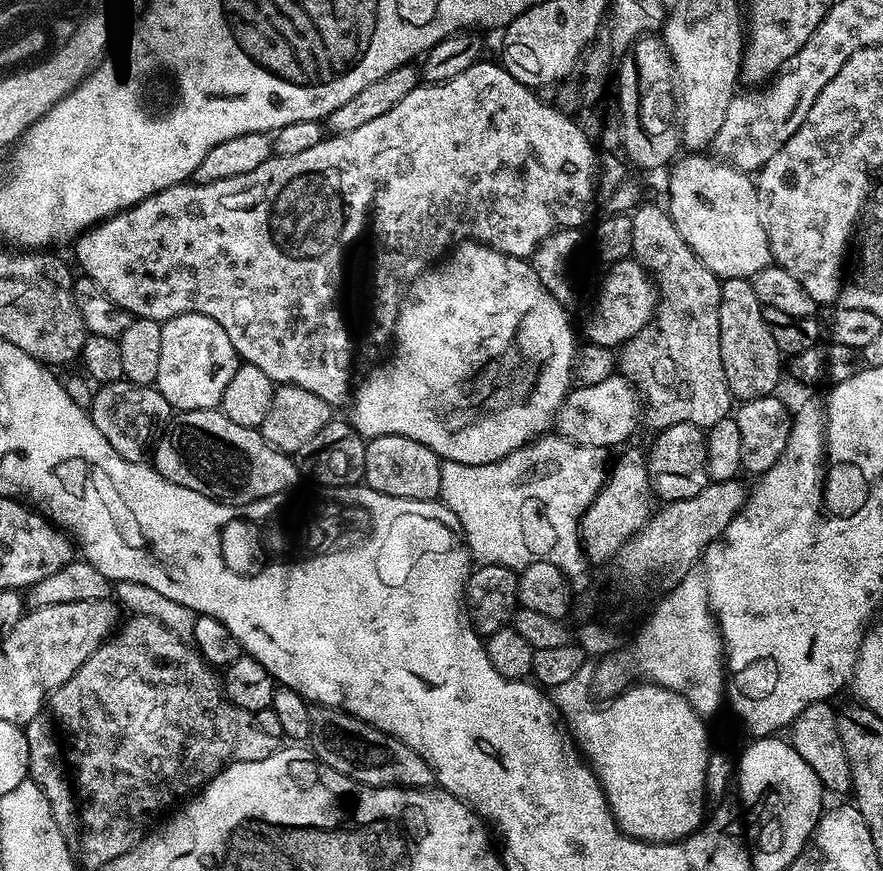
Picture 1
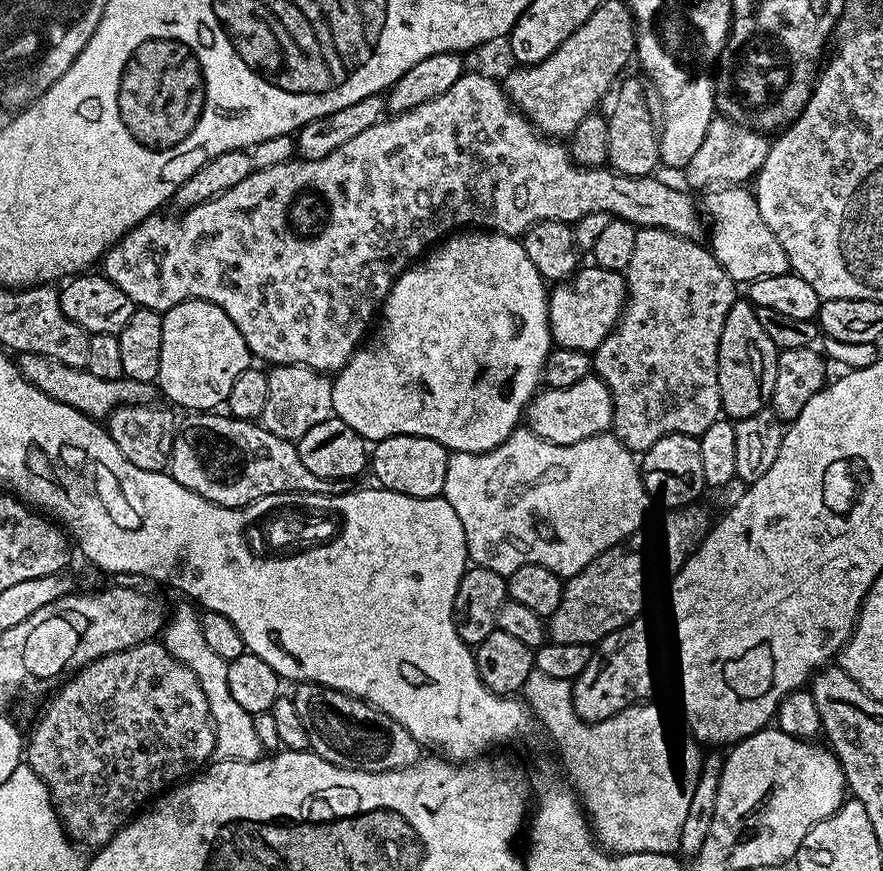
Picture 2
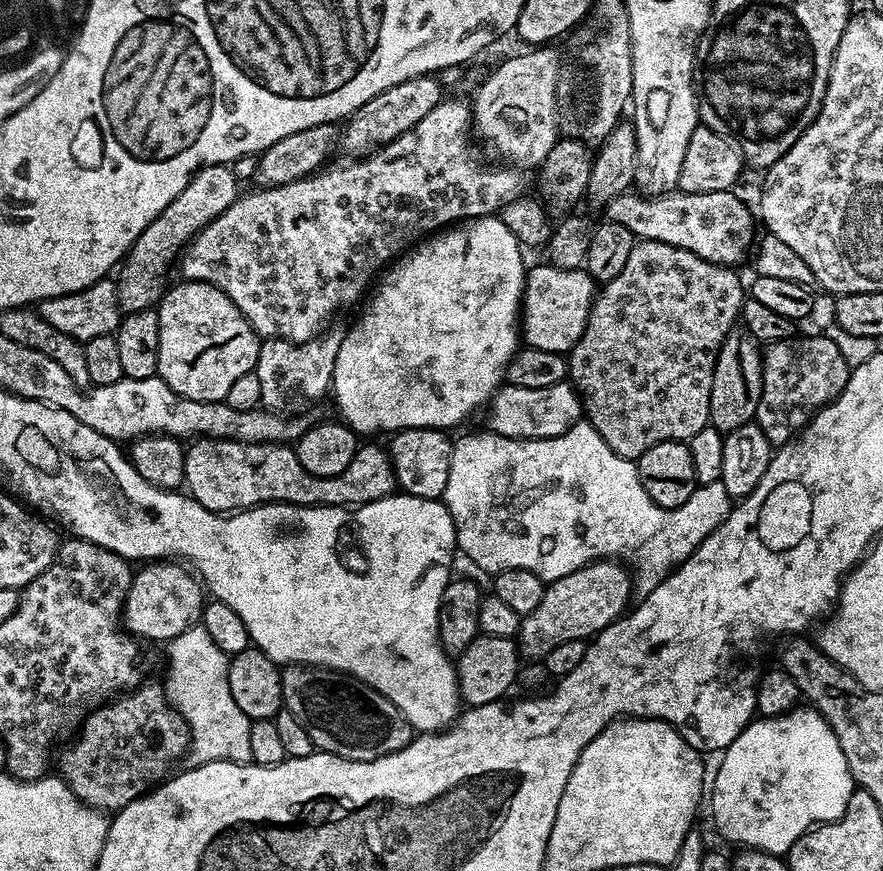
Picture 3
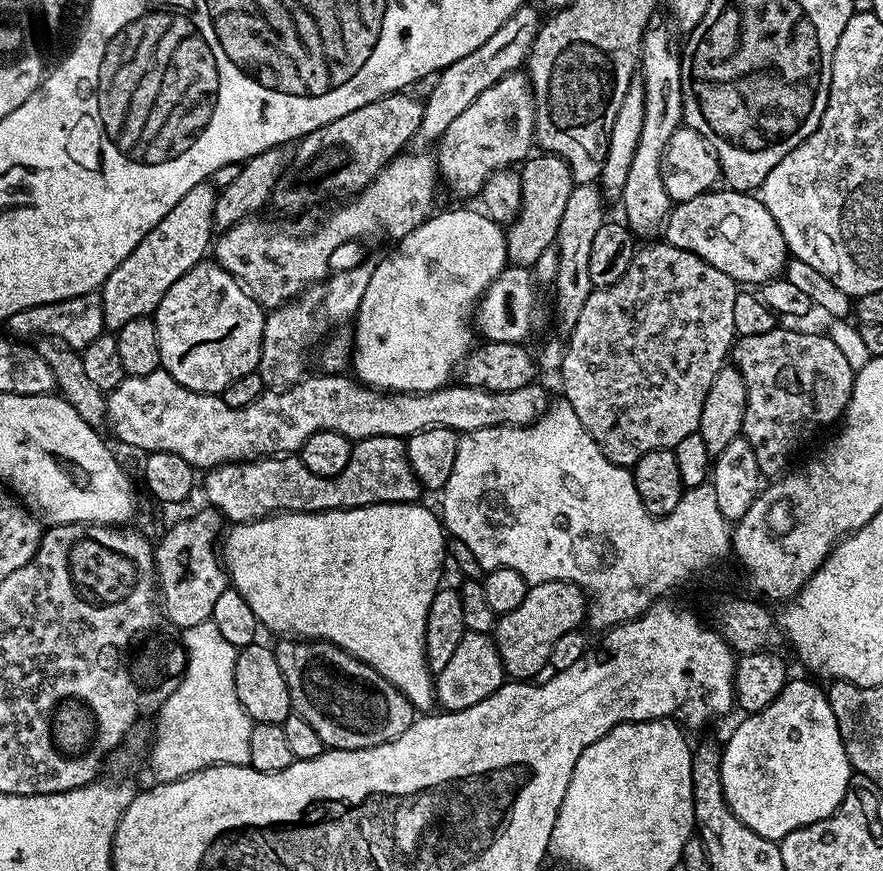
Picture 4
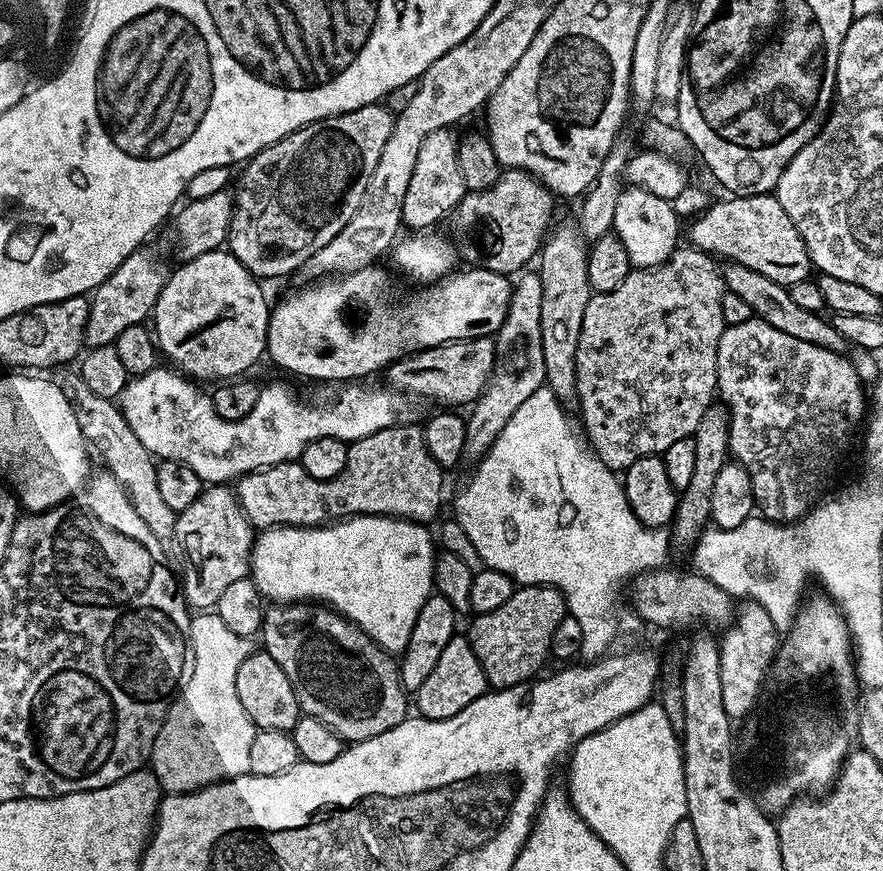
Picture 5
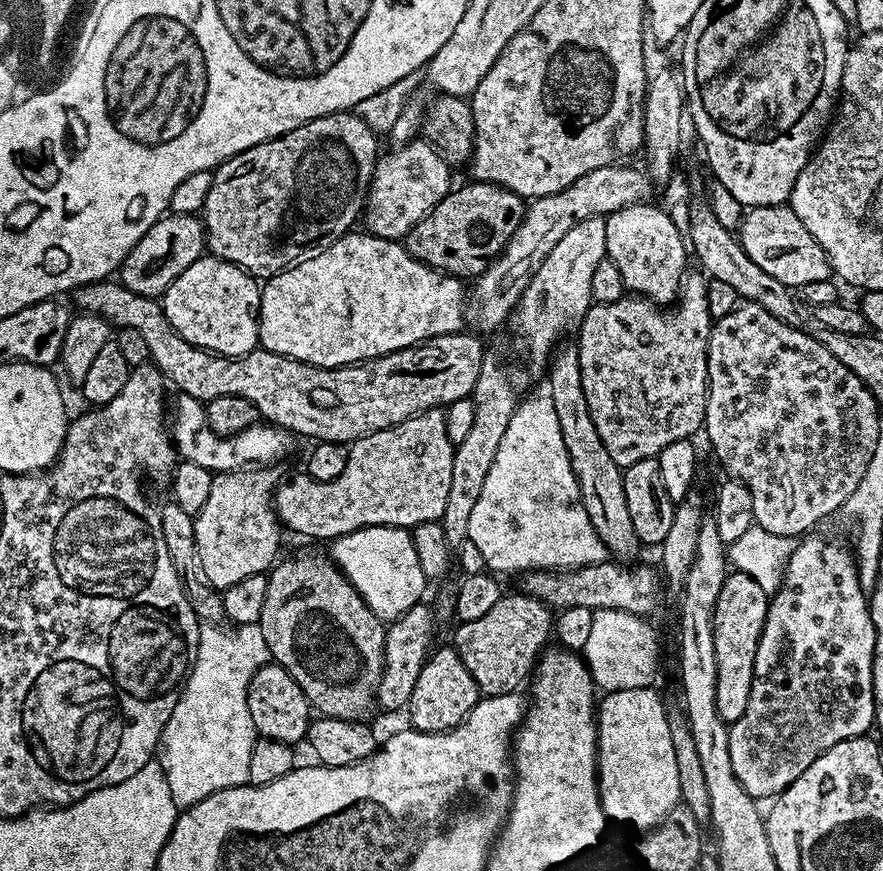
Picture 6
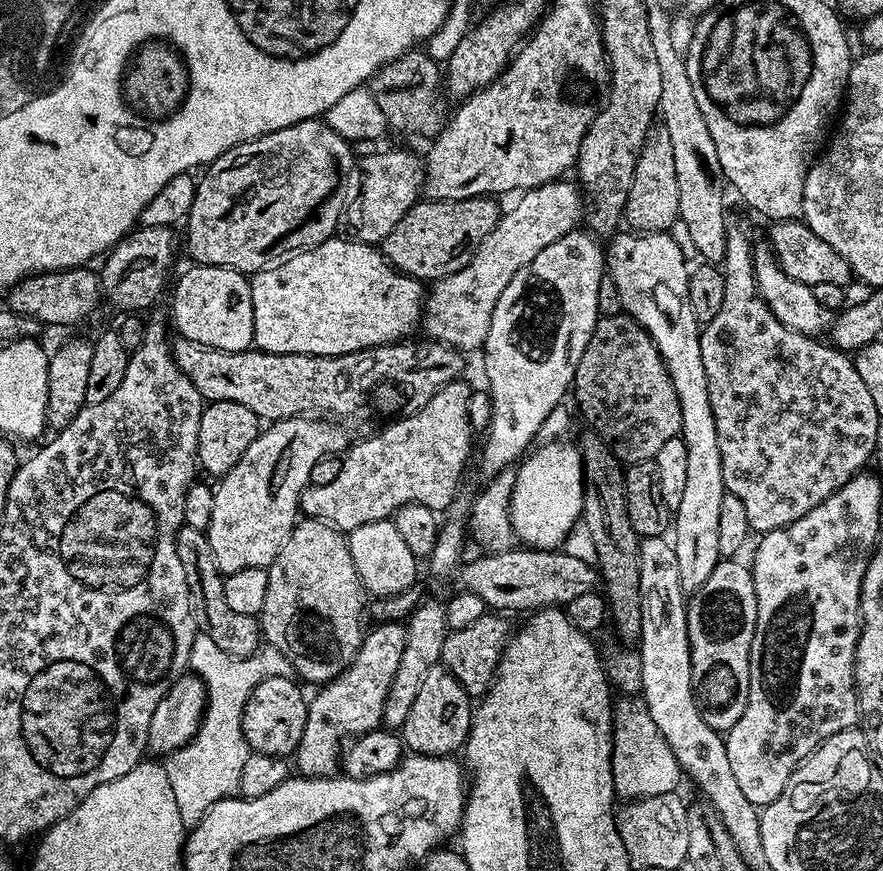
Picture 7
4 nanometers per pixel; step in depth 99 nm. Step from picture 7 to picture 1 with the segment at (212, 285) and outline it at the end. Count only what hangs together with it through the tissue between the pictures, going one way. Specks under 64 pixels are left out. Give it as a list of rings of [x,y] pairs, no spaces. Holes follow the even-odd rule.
[[[187,312],[163,321],[162,355],[154,387],[176,412],[216,408],[230,386],[238,367],[238,357],[224,327],[206,314]]]

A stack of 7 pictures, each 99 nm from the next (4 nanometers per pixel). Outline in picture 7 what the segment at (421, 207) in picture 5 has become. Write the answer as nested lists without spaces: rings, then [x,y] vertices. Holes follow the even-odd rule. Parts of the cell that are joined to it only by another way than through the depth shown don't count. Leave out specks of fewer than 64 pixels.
[[[380,152],[376,160],[368,160],[359,165],[358,172],[364,177],[360,180],[360,189],[356,197],[351,197],[346,208],[346,224],[348,220],[347,235],[353,240],[379,246],[402,222],[402,218],[421,199],[424,187],[424,166],[421,157],[412,152]]]

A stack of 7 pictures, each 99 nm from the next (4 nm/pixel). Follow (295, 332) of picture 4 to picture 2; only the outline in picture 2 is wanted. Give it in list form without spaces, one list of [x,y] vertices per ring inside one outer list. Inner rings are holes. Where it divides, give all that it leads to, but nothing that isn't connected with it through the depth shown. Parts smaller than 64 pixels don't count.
[[[277,364],[267,369],[270,391],[266,397],[266,410],[262,426],[270,434],[293,442],[302,438],[306,430],[318,426],[318,422],[333,419],[332,380],[325,373],[315,372],[304,364]]]

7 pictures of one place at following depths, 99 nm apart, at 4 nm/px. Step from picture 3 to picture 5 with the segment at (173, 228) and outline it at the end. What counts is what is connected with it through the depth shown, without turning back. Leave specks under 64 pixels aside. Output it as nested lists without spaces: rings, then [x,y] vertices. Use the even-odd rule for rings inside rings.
[[[148,247],[135,248],[130,258],[126,258],[126,262],[122,262],[122,266],[118,266],[118,270],[114,270],[114,274],[110,274],[110,278],[106,278],[106,282],[99,284],[91,293],[90,318],[86,318],[84,331],[84,342],[88,348],[115,344],[118,334],[122,334],[126,326],[143,324],[151,317],[158,294],[162,294],[169,278],[170,268],[160,264],[158,249]]]

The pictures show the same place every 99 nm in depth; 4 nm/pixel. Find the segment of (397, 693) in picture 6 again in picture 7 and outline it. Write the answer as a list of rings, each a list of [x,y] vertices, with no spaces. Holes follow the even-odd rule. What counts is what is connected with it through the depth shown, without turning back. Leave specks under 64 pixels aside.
[[[382,622],[376,629],[365,635],[358,654],[351,666],[343,674],[319,689],[316,697],[308,700],[306,714],[306,730],[302,730],[302,742],[294,753],[294,768],[302,776],[334,776],[342,764],[342,743],[351,741],[367,732],[377,731],[381,727],[382,706],[386,706],[386,694],[390,694],[390,682],[394,682],[394,674],[398,671],[398,662],[402,662],[402,650],[406,646],[406,627],[400,622]]]

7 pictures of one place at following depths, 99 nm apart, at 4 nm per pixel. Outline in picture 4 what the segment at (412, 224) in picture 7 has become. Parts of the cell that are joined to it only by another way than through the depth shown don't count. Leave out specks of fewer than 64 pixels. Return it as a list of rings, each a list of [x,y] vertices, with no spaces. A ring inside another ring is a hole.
[[[532,154],[519,165],[522,202],[518,214],[506,228],[508,259],[516,266],[531,266],[538,262],[542,250],[553,247],[558,234],[558,225],[566,210],[574,181],[570,166],[562,158],[547,154]]]

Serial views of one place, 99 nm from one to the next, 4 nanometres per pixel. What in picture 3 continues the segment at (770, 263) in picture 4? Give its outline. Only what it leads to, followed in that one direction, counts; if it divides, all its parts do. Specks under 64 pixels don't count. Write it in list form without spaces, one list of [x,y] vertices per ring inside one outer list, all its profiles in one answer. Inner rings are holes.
[[[629,190],[607,201],[606,216],[609,221],[626,226],[636,238],[666,242],[670,246],[690,250],[690,254],[698,254],[698,258],[706,262],[736,266],[747,252],[749,255],[753,247],[754,212],[753,209],[751,212],[734,193],[732,190],[727,192],[673,190],[663,192],[661,196],[646,196]]]

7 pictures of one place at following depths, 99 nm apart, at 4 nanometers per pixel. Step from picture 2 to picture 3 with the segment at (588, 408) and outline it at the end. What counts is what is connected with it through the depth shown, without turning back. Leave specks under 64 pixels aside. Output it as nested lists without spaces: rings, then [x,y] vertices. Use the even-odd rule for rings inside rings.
[[[505,383],[487,405],[487,431],[497,432],[511,440],[541,440],[561,436],[570,426],[581,423],[582,397],[571,383],[542,386],[542,390],[530,390],[526,386]]]

